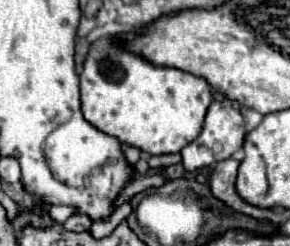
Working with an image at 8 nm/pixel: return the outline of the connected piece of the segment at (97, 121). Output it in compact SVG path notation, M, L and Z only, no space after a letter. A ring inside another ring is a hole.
M107 35L91 43L81 73L83 117L99 131L139 147L143 153L179 153L203 127L205 111L213 101L211 87L193 73L153 65L125 49L123 41L119 35Z

